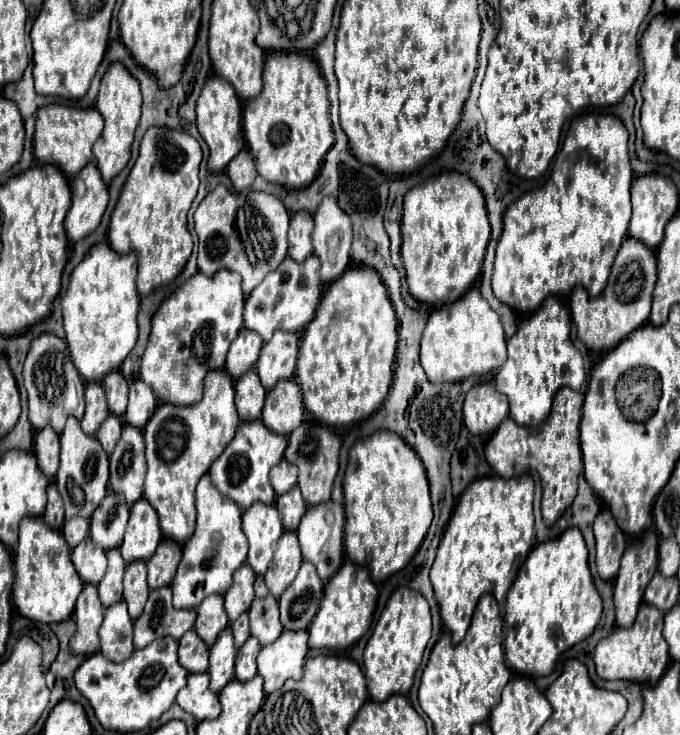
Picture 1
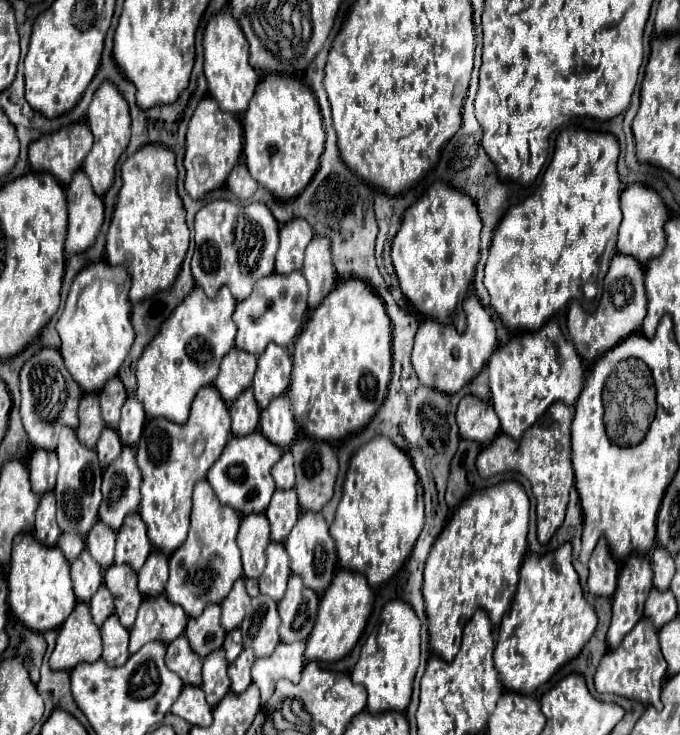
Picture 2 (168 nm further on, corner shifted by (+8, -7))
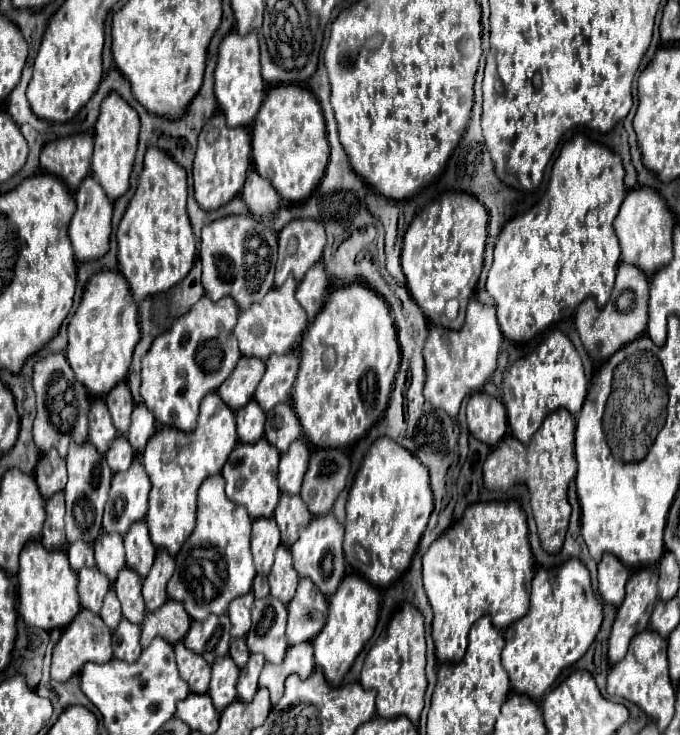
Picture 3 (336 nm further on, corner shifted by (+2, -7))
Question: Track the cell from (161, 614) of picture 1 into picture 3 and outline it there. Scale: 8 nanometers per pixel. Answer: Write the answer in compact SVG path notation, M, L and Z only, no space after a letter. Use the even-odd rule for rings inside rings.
M168 599L158 611L146 613L144 623L142 623L142 647L148 647L148 643L154 637L162 637L168 643L176 645L178 641L184 639L186 631L190 629L190 615L186 613L184 605L180 601Z

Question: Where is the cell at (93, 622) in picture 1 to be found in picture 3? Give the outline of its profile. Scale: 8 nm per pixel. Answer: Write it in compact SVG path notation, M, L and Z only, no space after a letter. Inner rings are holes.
M82 609L74 617L74 621L64 629L60 641L52 649L52 679L64 683L72 675L78 675L88 661L106 663L110 659L112 659L112 633L110 633L110 629L102 623L102 619L98 615Z

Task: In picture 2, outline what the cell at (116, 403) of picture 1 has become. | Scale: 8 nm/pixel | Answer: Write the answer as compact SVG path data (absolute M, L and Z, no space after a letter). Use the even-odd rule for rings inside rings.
M112 377L104 389L100 391L100 405L102 405L102 417L106 421L108 427L116 429L116 423L120 421L120 409L122 409L122 403L126 399L126 389L124 385L120 383L118 377Z

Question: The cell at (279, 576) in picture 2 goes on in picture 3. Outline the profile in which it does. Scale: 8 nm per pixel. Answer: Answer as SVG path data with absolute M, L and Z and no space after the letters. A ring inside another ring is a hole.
M280 545L276 551L276 559L272 565L272 571L268 575L268 583L270 583L270 595L280 599L282 603L290 603L290 599L296 593L300 575L296 573L296 569L292 567L292 555L290 549Z

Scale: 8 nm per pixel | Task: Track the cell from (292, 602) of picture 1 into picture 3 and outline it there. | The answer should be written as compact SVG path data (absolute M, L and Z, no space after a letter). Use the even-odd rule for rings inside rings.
M300 579L294 599L288 603L288 629L286 639L290 645L312 641L318 631L322 631L328 617L326 597L310 583L310 579Z

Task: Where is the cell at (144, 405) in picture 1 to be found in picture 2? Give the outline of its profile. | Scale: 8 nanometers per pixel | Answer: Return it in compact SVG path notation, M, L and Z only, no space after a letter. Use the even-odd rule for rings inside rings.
M128 397L124 407L122 407L120 425L116 429L124 445L136 445L138 443L142 429L144 429L144 421L146 421L146 417L144 417L142 403L136 397Z

